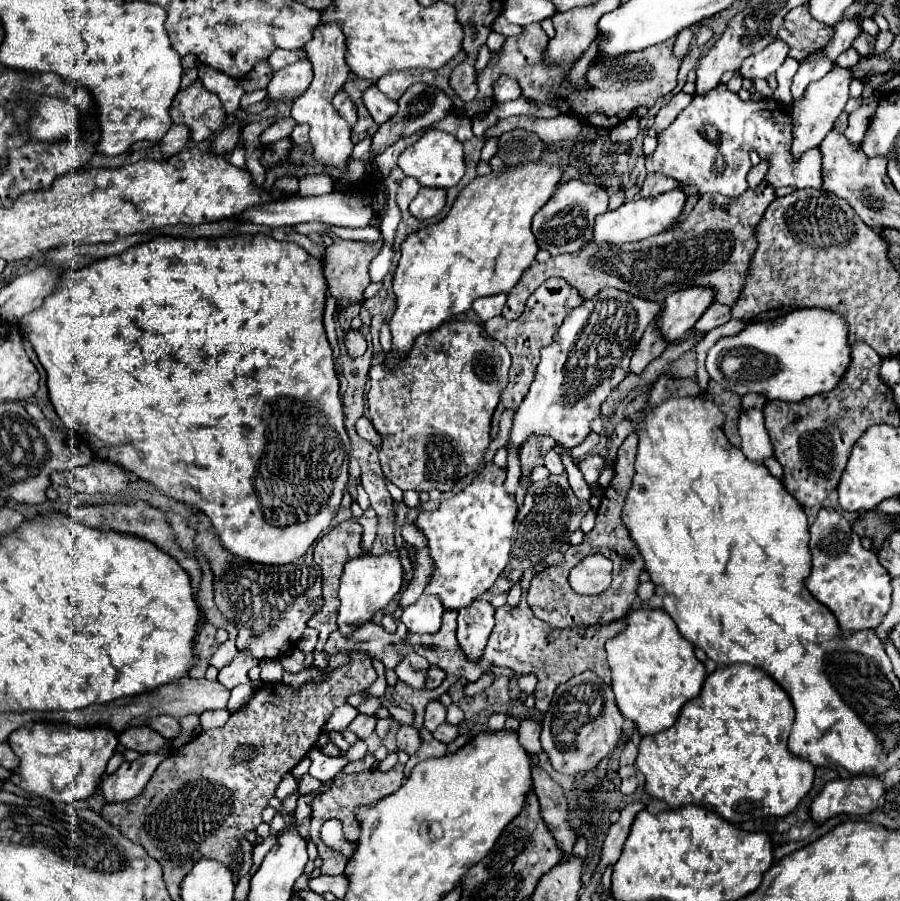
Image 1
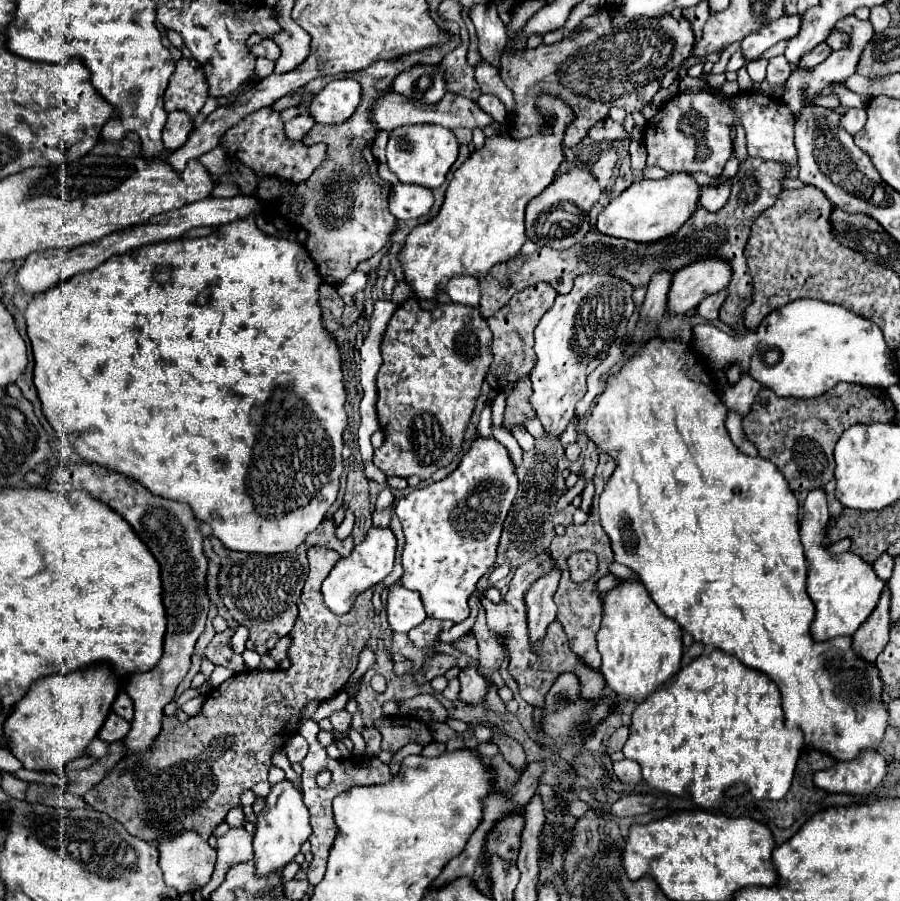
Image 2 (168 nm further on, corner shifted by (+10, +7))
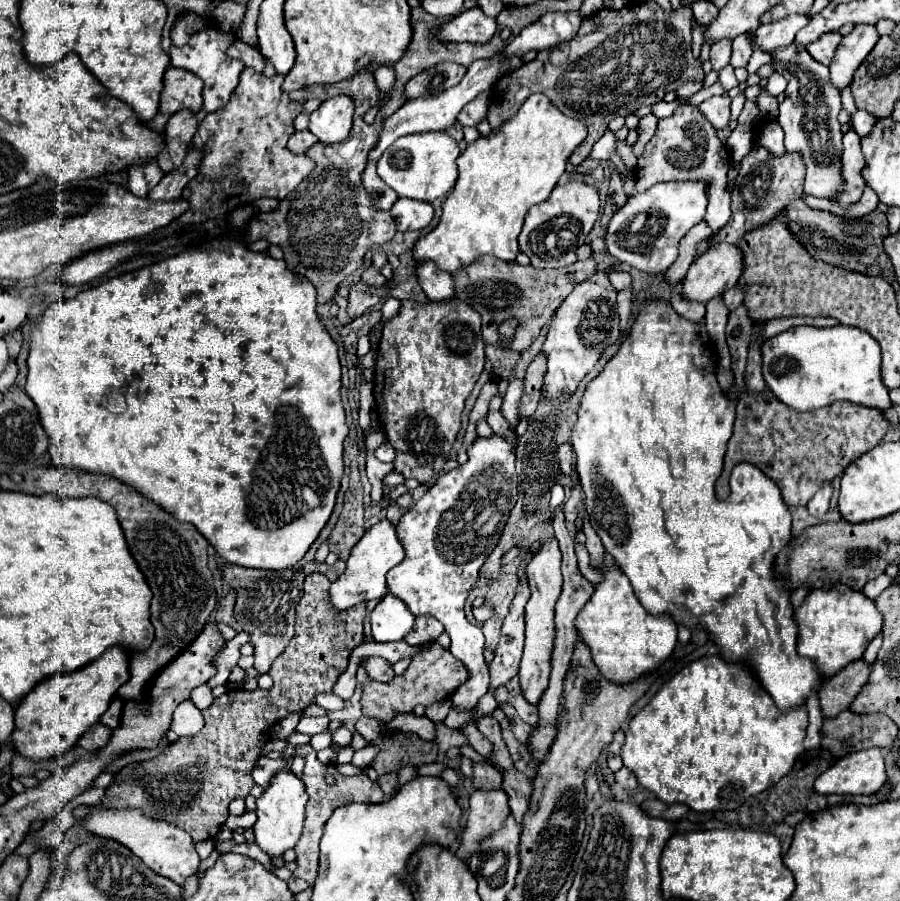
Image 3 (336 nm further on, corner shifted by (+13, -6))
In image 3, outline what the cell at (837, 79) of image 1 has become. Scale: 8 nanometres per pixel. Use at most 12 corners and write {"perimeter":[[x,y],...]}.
{"perimeter":[[856,25],[838,45],[830,81],[842,89],[874,49],[874,25]]}

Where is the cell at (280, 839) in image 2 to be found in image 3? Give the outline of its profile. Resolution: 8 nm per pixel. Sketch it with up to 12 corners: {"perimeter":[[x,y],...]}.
{"perimeter":[[290,769],[256,799],[254,835],[282,855],[300,837],[308,795]]}

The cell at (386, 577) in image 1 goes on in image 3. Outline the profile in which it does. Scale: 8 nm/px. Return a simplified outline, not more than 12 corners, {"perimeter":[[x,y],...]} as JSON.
{"perimeter":[[384,519],[352,547],[330,599],[346,611],[386,595],[386,573],[404,559]]}

